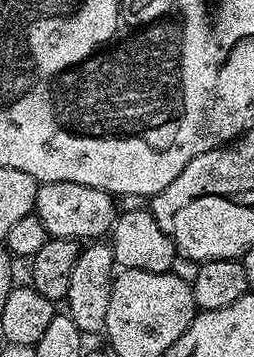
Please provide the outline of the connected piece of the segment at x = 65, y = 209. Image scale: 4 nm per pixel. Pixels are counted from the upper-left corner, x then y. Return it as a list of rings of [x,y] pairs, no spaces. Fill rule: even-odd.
[[[77,182],[40,183],[35,199],[34,215],[41,218],[41,226],[45,226],[48,237],[65,238],[80,242],[91,242],[103,238],[115,225],[117,215],[116,197],[105,190],[97,190],[93,186],[81,186]]]

